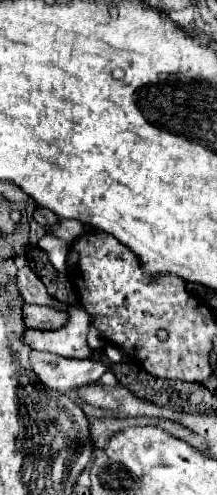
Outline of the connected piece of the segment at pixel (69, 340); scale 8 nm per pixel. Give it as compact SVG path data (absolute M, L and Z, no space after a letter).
M71 306L69 308L69 314L71 314L69 324L59 328L59 330L31 330L31 328L27 328L25 334L23 334L23 342L29 344L33 350L61 354L63 358L91 358L93 350L87 344L87 326L89 326L89 322L79 320L79 312L85 312L85 310L79 310L77 306Z

